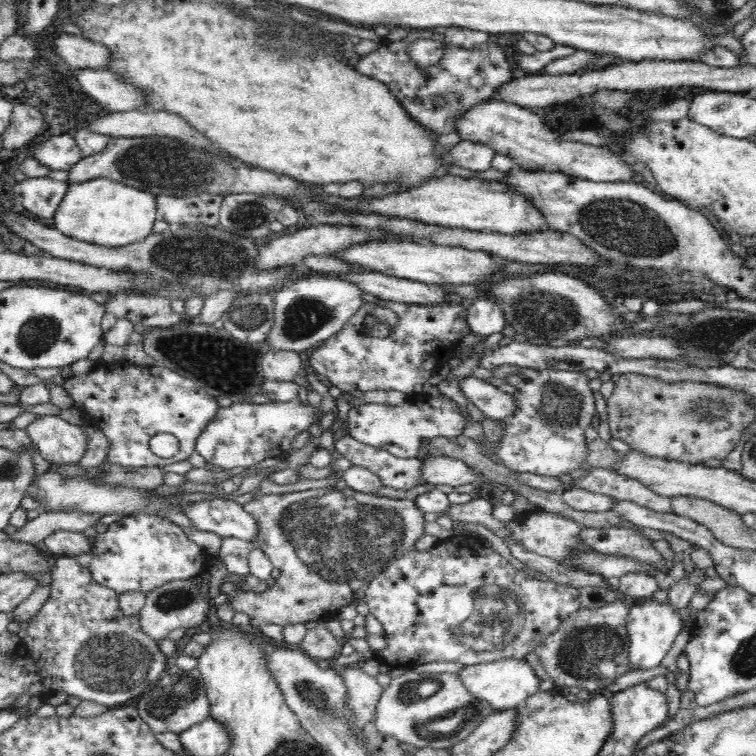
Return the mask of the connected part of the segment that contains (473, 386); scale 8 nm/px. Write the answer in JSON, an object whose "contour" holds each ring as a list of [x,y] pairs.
{"contour":[[[473,375],[459,379],[462,394],[492,420],[506,418],[515,413],[517,406],[513,395]]]}

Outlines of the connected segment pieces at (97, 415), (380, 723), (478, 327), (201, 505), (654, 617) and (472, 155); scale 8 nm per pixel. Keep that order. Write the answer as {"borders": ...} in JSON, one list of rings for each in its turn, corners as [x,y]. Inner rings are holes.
{"borders":[[[[127,358],[107,363],[99,361],[95,369],[88,374],[81,374],[79,377],[68,377],[64,379],[64,390],[70,395],[73,404],[81,411],[86,425],[97,426],[110,440],[110,448],[106,461],[121,466],[134,468],[144,466],[165,467],[188,460],[195,450],[197,438],[202,434],[207,422],[215,417],[216,411],[220,408],[217,397],[212,396],[204,389],[167,367],[159,366],[157,369],[147,369],[144,365],[130,363]],[[159,432],[174,434],[179,440],[179,451],[172,458],[158,458],[148,445],[152,436]]],[[[408,669],[405,674],[392,678],[384,689],[376,712],[374,727],[381,734],[394,737],[399,742],[416,748],[434,747],[447,749],[459,741],[466,740],[486,720],[489,714],[496,713],[490,703],[478,702],[468,693],[462,681],[454,674],[417,674]]],[[[487,297],[476,299],[467,310],[465,320],[474,335],[497,335],[506,326],[502,309]]],[[[217,497],[213,500],[202,500],[186,506],[184,513],[198,530],[248,542],[255,542],[258,538],[256,519],[235,501]]],[[[645,601],[643,604],[630,604],[630,611],[627,621],[627,634],[629,634],[629,647],[627,648],[630,669],[650,670],[658,667],[670,650],[676,636],[683,627],[682,615],[675,612],[672,605],[666,601]]],[[[460,140],[450,150],[456,165],[478,173],[488,170],[496,152],[482,142]]]]}

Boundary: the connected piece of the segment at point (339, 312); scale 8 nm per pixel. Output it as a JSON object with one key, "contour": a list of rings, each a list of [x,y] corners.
{"contour":[[[314,274],[307,279],[286,283],[273,294],[274,326],[265,342],[272,351],[289,350],[298,353],[319,346],[319,342],[329,340],[344,329],[358,309],[368,308],[367,303],[362,301],[364,293],[357,284],[326,275]]]}

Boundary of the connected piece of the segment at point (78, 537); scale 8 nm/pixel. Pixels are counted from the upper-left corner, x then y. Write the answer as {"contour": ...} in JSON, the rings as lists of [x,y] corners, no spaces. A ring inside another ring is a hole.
{"contour":[[[57,530],[44,538],[42,545],[53,558],[70,555],[75,557],[84,553],[93,553],[93,543],[83,533]]]}

